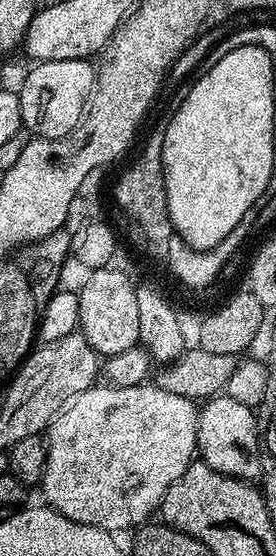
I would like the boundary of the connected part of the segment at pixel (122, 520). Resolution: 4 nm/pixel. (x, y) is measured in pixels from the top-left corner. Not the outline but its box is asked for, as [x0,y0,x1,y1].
[40,383,198,531]

